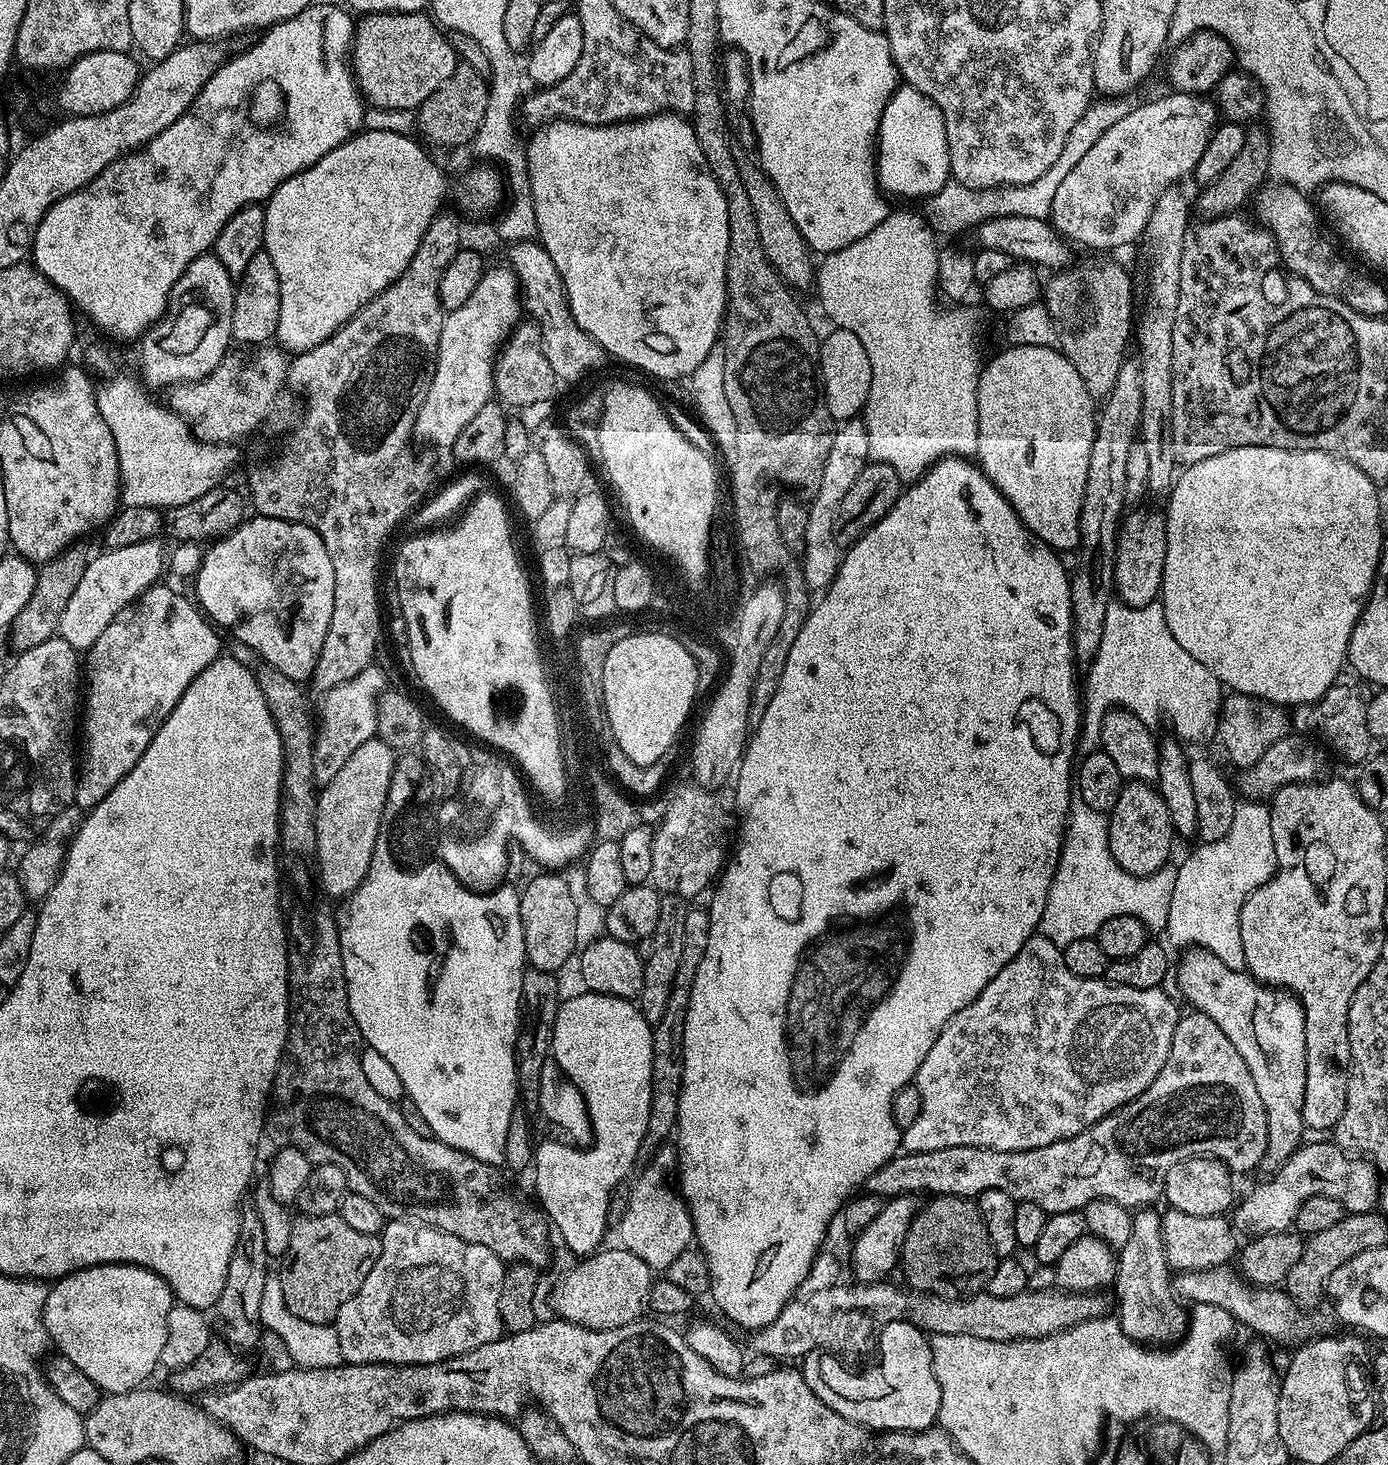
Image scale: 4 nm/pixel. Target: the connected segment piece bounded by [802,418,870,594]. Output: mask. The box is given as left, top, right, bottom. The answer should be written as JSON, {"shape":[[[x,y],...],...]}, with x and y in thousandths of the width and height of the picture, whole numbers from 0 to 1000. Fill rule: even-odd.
{"shape":[[[622,286],[609,287],[603,291],[601,302],[598,304],[598,311],[595,312],[595,319],[592,320],[592,332],[584,339],[581,349],[581,370],[578,377],[579,399],[583,405],[593,405],[601,397],[605,388],[607,372],[602,368],[602,354],[607,342],[615,332],[618,324],[627,316],[627,296]]]}

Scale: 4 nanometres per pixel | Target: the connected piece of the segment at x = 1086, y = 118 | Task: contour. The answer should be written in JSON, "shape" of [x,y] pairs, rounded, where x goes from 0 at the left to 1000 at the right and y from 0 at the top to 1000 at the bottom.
{"shape":[[[813,63],[811,66],[803,66],[792,66],[787,68],[786,71],[784,71],[782,78],[780,78],[779,81],[777,81],[776,85],[771,89],[770,94],[768,94],[767,99],[765,101],[764,105],[762,106],[762,110],[756,113],[756,116],[754,116],[753,119],[751,119],[750,122],[746,122],[742,125],[732,126],[731,128],[720,128],[720,128],[711,128],[710,130],[702,130],[700,128],[693,127],[689,123],[685,122],[682,127],[676,130],[676,132],[673,132],[671,134],[668,134],[664,141],[664,147],[668,152],[671,156],[672,158],[676,161],[686,161],[692,158],[696,158],[697,156],[701,156],[705,155],[710,150],[715,150],[716,148],[744,148],[749,150],[754,149],[757,147],[759,142],[759,137],[760,130],[762,130],[763,125],[768,122],[769,119],[771,119],[773,116],[774,111],[777,110],[788,100],[788,98],[791,97],[791,94],[803,86],[803,83],[806,81],[811,81],[811,78],[819,74],[821,70],[821,66],[816,63]]]}

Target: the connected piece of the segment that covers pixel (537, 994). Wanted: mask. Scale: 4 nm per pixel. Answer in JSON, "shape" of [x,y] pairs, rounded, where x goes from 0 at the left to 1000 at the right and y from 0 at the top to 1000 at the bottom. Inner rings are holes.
{"shape":[[[378,660],[376,668],[376,698],[372,706],[372,739],[374,745],[372,749],[372,758],[381,762],[389,758],[388,741],[390,739],[390,730],[396,724],[399,695],[403,689],[405,678],[401,667],[393,662]]]}

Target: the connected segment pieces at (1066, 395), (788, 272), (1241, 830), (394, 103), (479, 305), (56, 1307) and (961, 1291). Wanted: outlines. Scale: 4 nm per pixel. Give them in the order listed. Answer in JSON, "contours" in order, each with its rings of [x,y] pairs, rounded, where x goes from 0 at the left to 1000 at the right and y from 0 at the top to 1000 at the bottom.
{"contours":[[[[728,235],[725,237],[724,240],[720,240],[715,246],[710,248],[706,252],[706,260],[705,261],[705,307],[702,313],[706,320],[716,329],[716,332],[731,345],[733,354],[740,359],[751,370],[754,370],[762,377],[767,378],[778,373],[778,352],[780,351],[780,340],[782,337],[782,321],[785,321],[785,307],[790,298],[790,279],[788,274],[780,258],[777,258],[777,253],[771,250],[771,247],[767,244],[763,237],[754,238],[754,236],[745,235]]],[[[544,109],[532,110],[533,124],[537,127],[537,135],[540,135],[540,141],[543,141],[543,149],[546,152],[546,162],[552,171],[552,176],[558,182],[562,190],[568,197],[585,197],[586,194],[586,177],[578,160],[572,154],[569,149],[569,143],[566,143],[566,138],[561,132],[558,124],[548,116]]],[[[903,545],[891,547],[886,567],[880,572],[867,574],[863,577],[847,592],[846,610],[843,610],[843,622],[839,638],[847,646],[867,647],[882,659],[894,663],[897,657],[893,638],[894,620],[898,613],[903,608],[911,604],[920,594],[920,580],[918,578],[918,569],[916,569],[914,551],[910,547]]],[[[267,8],[260,10],[259,13],[257,13],[255,16],[252,43],[254,44],[254,51],[256,53],[256,56],[259,59],[259,64],[267,73],[302,74],[303,71],[307,70],[307,67],[310,67],[310,64],[313,64],[316,61],[321,56],[321,53],[324,53],[324,51],[327,51],[330,43],[329,37],[324,31],[324,29],[321,25],[321,23],[318,21],[311,10],[306,10],[305,8]]],[[[352,182],[339,204],[322,214],[316,231],[314,249],[307,272],[301,280],[300,298],[320,307],[333,296],[336,288],[355,272],[354,252],[363,234],[376,218],[376,197],[368,182]]],[[[71,863],[67,866],[60,866],[55,868],[51,868],[49,871],[45,871],[35,878],[35,885],[32,889],[32,904],[35,909],[35,915],[40,920],[40,922],[44,926],[50,927],[50,930],[53,930],[53,932],[56,932],[56,935],[59,935],[59,938],[62,938],[62,941],[65,941],[65,943],[68,943],[73,951],[95,950],[102,947],[106,943],[104,941],[115,931],[117,918],[120,917],[120,908],[121,907],[120,901],[125,889],[125,885],[122,878],[114,869],[110,868],[107,866],[100,866],[99,863]]],[[[671,816],[669,822],[662,825],[657,833],[651,846],[650,866],[653,878],[661,882],[669,882],[671,885],[680,885],[682,887],[690,887],[705,883],[714,874],[719,859],[713,851],[707,829],[702,818],[697,816]]]]}

